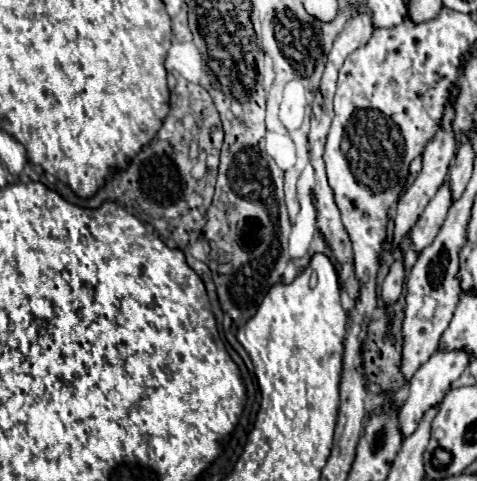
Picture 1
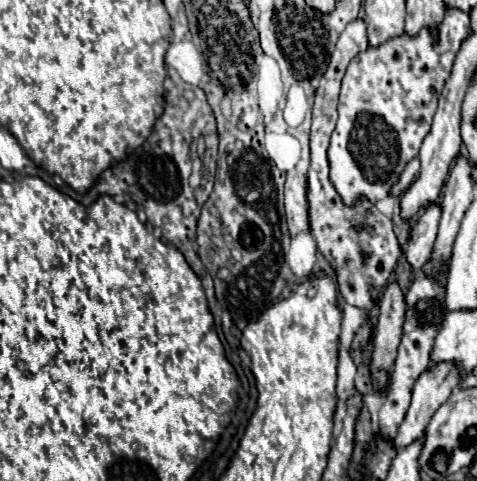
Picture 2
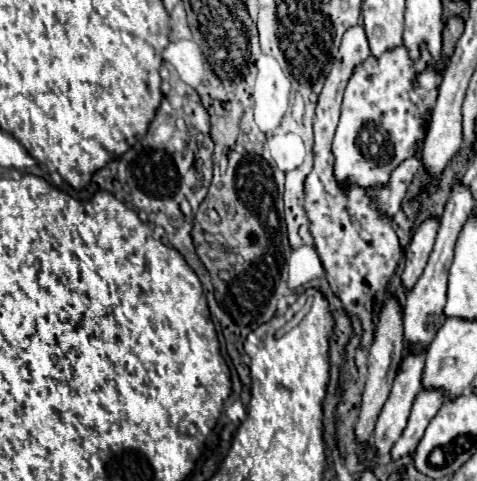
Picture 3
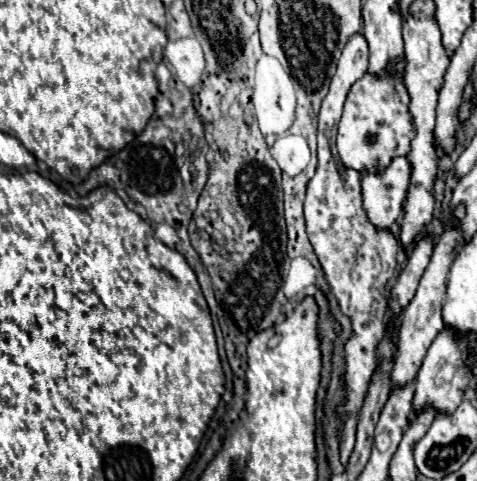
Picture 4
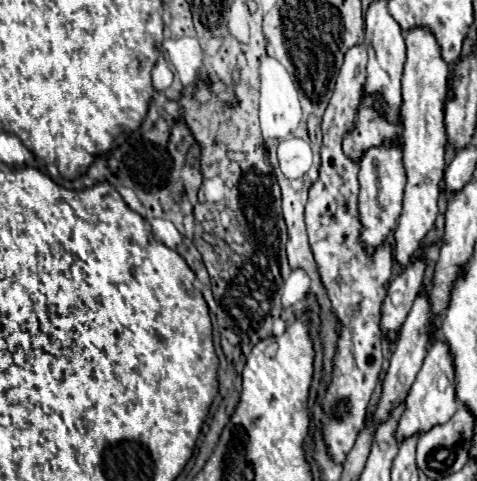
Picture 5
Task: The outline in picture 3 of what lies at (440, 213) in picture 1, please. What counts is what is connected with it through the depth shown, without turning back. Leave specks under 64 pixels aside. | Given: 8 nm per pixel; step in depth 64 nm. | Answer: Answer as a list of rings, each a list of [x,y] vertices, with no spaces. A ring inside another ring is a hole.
[[[434,218],[422,222],[422,226],[414,232],[414,238],[406,250],[406,268],[402,272],[402,286],[406,292],[410,292],[420,278],[420,272],[424,272],[424,264],[428,264],[428,256],[432,252],[434,240],[438,232],[438,222]]]

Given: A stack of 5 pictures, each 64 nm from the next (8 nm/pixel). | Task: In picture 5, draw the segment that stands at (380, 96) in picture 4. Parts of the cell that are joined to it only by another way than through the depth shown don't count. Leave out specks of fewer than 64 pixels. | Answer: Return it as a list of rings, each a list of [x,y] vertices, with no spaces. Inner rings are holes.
[[[362,96],[356,128],[354,128],[354,132],[346,134],[346,138],[344,138],[344,152],[354,160],[360,160],[360,156],[366,148],[380,146],[382,142],[400,138],[400,134],[402,134],[402,124],[400,122],[388,124],[386,120],[382,120],[374,106],[374,98]]]

